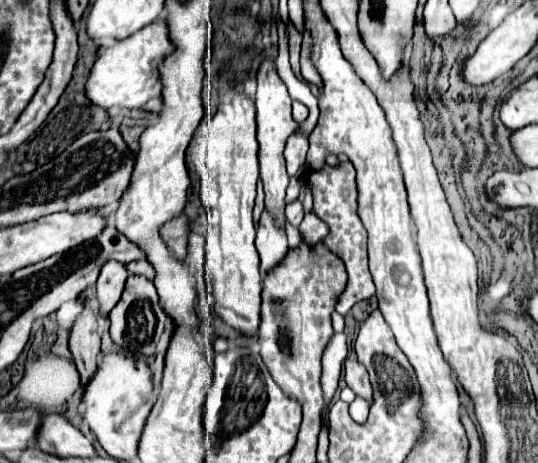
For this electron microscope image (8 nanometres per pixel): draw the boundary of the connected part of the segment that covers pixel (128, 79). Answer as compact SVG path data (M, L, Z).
M156 20L136 34L128 36L126 40L116 42L112 48L108 48L92 66L92 72L86 82L86 96L102 106L124 106L124 108L142 108L150 98L156 98L162 94L162 82L160 82L160 62L172 54L174 46L168 38L168 24L166 20Z

